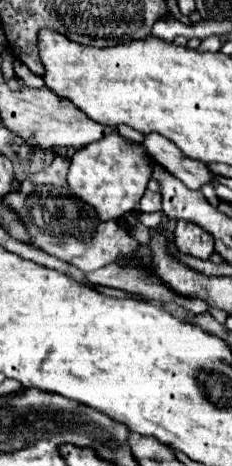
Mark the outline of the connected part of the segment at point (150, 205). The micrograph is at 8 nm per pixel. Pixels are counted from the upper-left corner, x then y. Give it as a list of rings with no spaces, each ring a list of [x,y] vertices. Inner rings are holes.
[[[147,191],[143,197],[141,197],[141,211],[147,211],[147,213],[153,213],[153,211],[161,211],[161,195],[155,193],[155,191]]]

